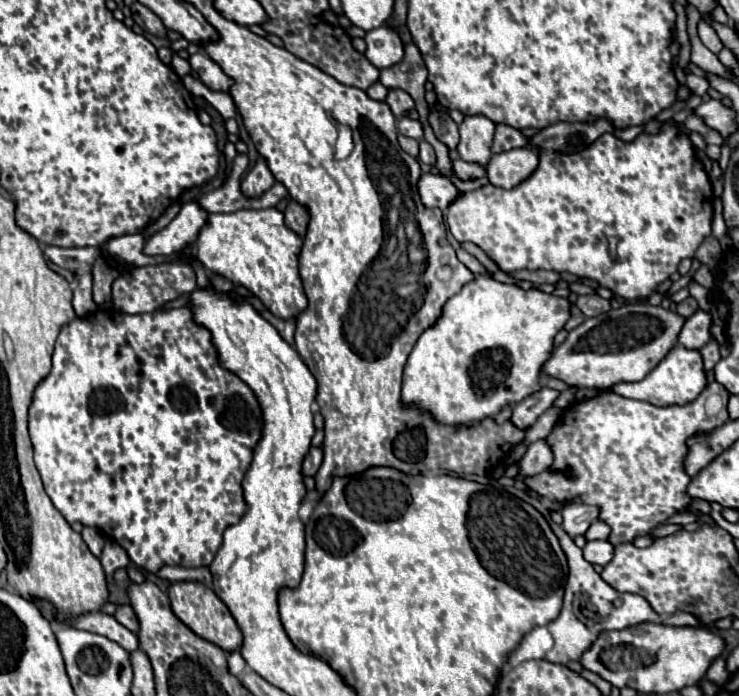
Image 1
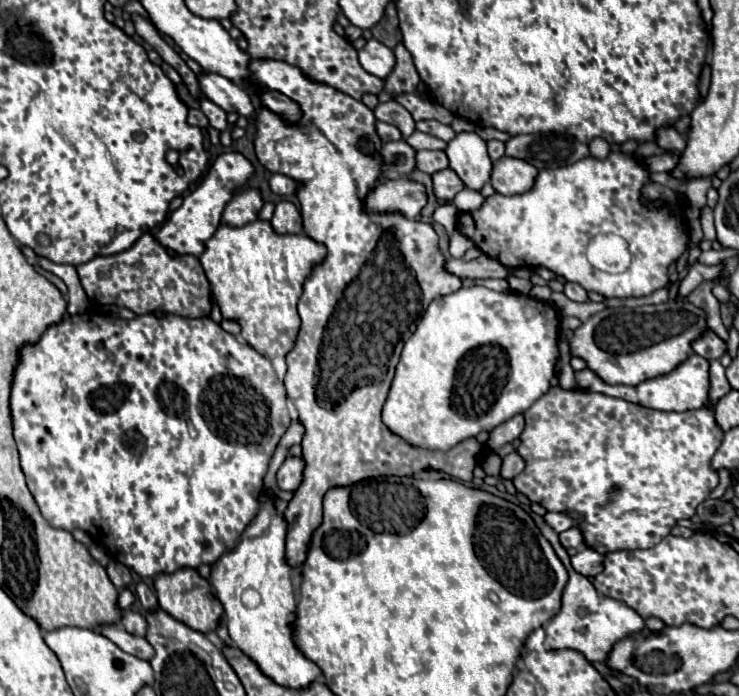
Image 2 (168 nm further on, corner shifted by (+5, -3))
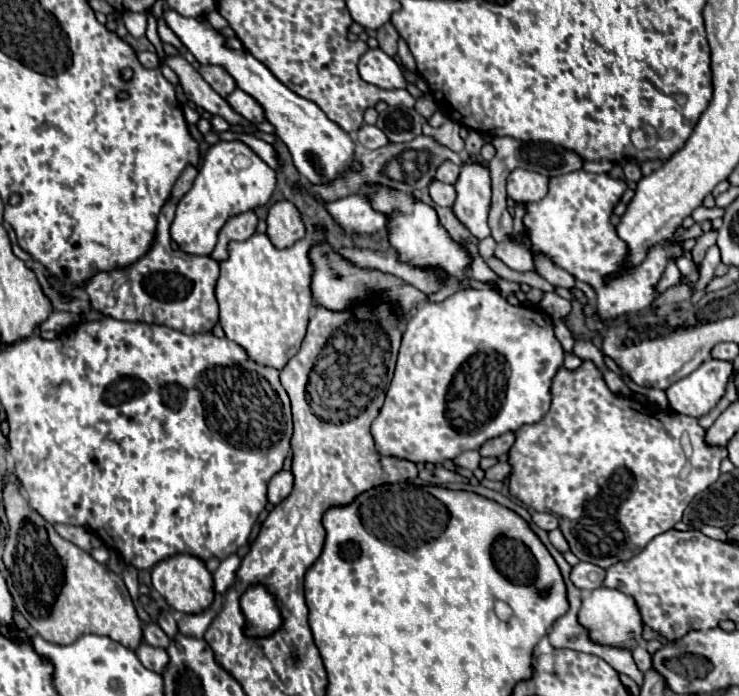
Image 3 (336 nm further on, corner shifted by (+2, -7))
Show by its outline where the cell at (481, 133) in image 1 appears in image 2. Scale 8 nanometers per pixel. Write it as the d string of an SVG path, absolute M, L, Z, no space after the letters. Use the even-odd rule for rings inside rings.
M460 132L448 142L446 156L450 168L462 178L466 188L480 190L490 180L492 160L486 152L486 142L476 132Z

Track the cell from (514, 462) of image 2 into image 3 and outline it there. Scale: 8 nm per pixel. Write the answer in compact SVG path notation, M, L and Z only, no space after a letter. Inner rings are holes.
M499 462L499 464L491 466L489 470L485 470L487 480L505 480L509 474L511 474L511 466L507 462Z

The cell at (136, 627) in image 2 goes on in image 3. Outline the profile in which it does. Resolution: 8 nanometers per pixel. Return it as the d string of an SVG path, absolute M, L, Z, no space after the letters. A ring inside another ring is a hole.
M145 624L145 628L143 628L143 640L147 644L151 644L151 646L157 646L157 648L167 648L169 646L167 634L157 624Z

